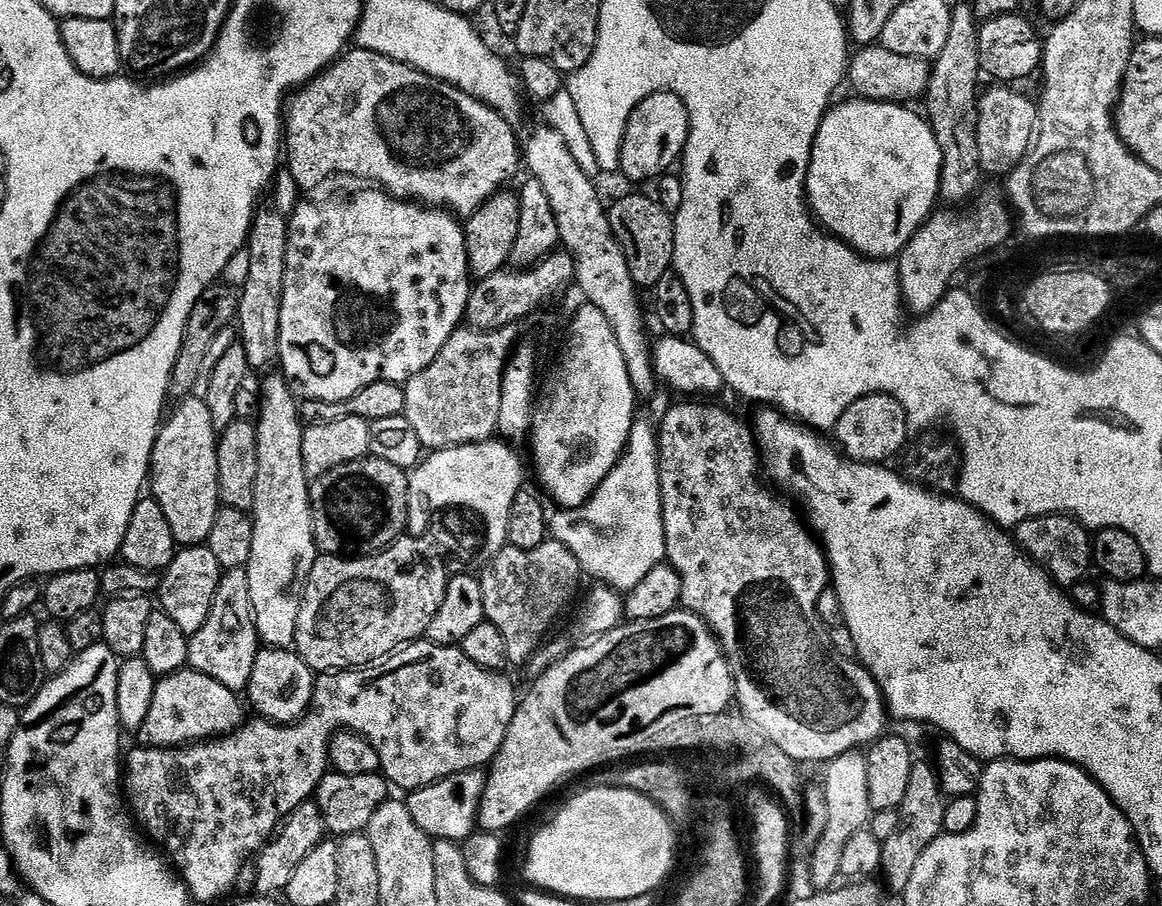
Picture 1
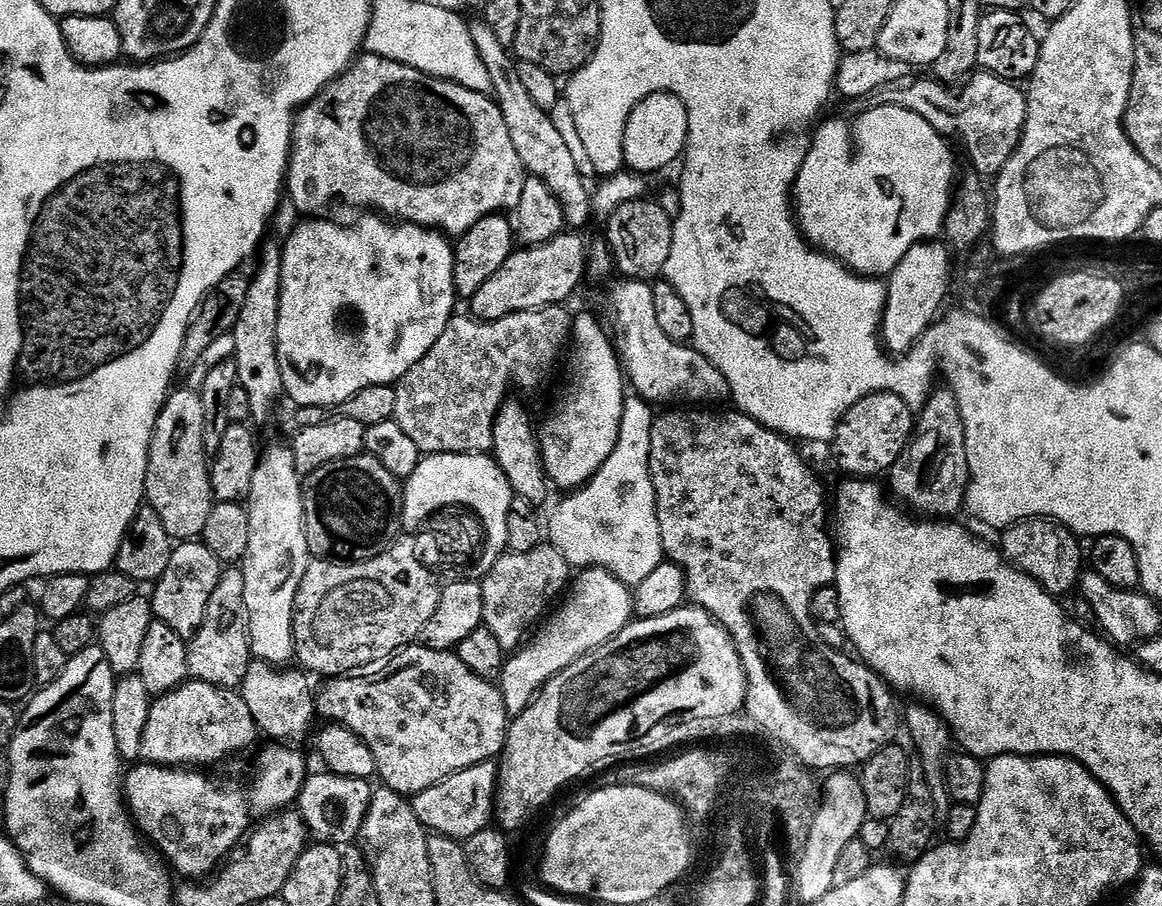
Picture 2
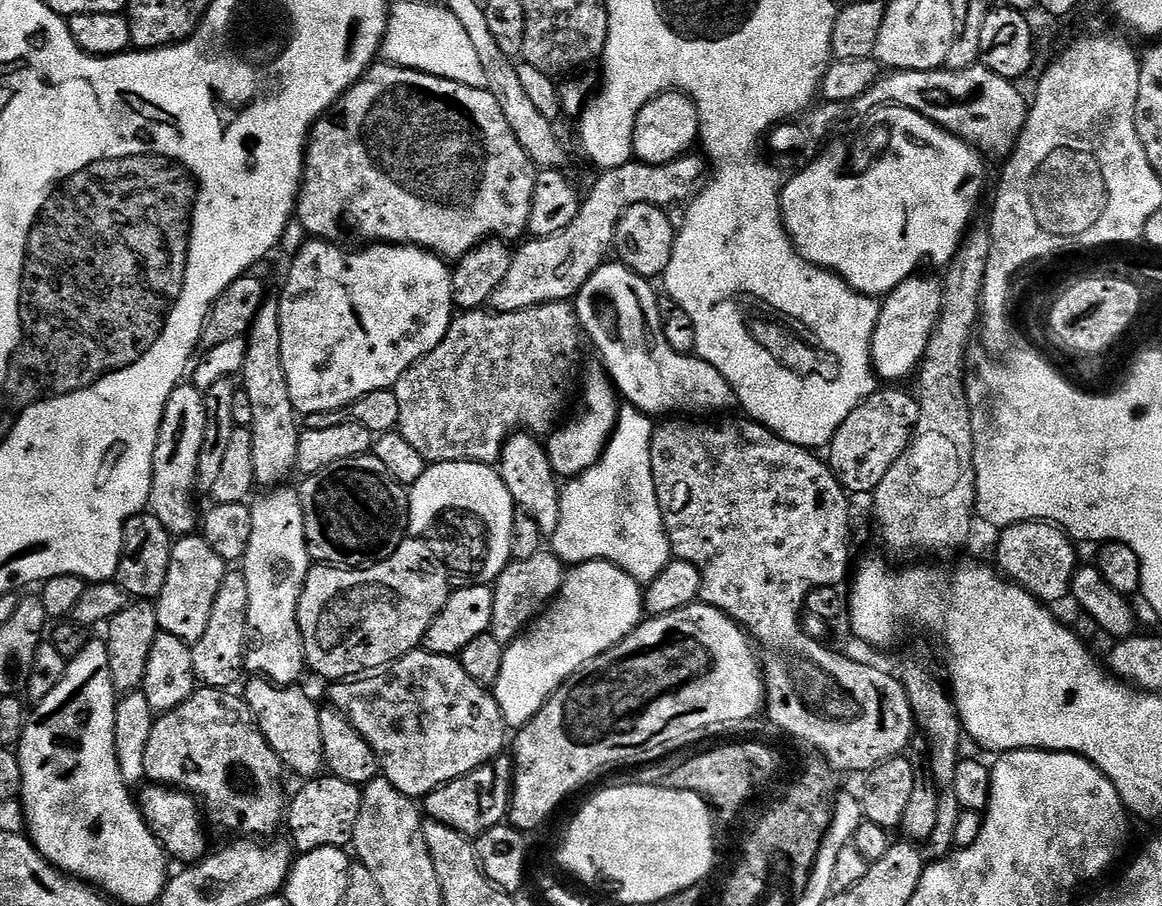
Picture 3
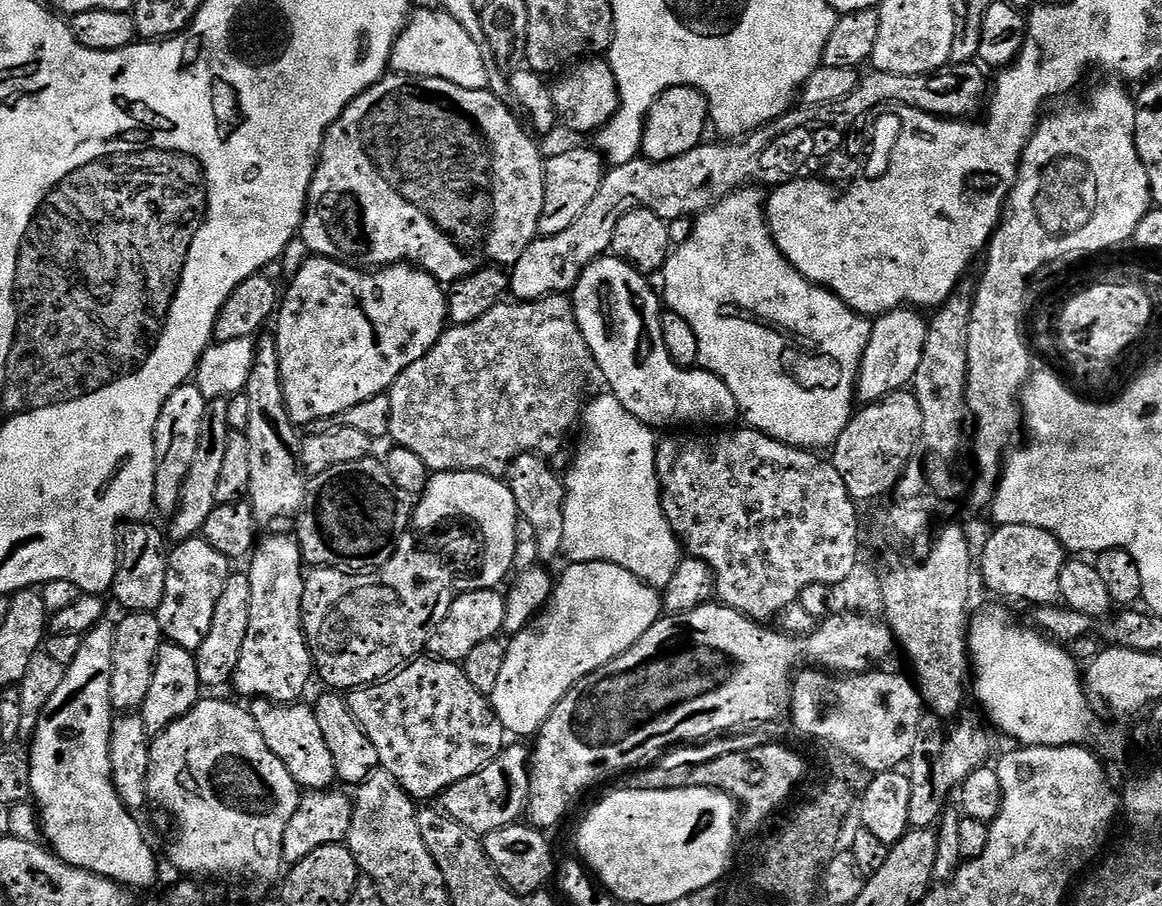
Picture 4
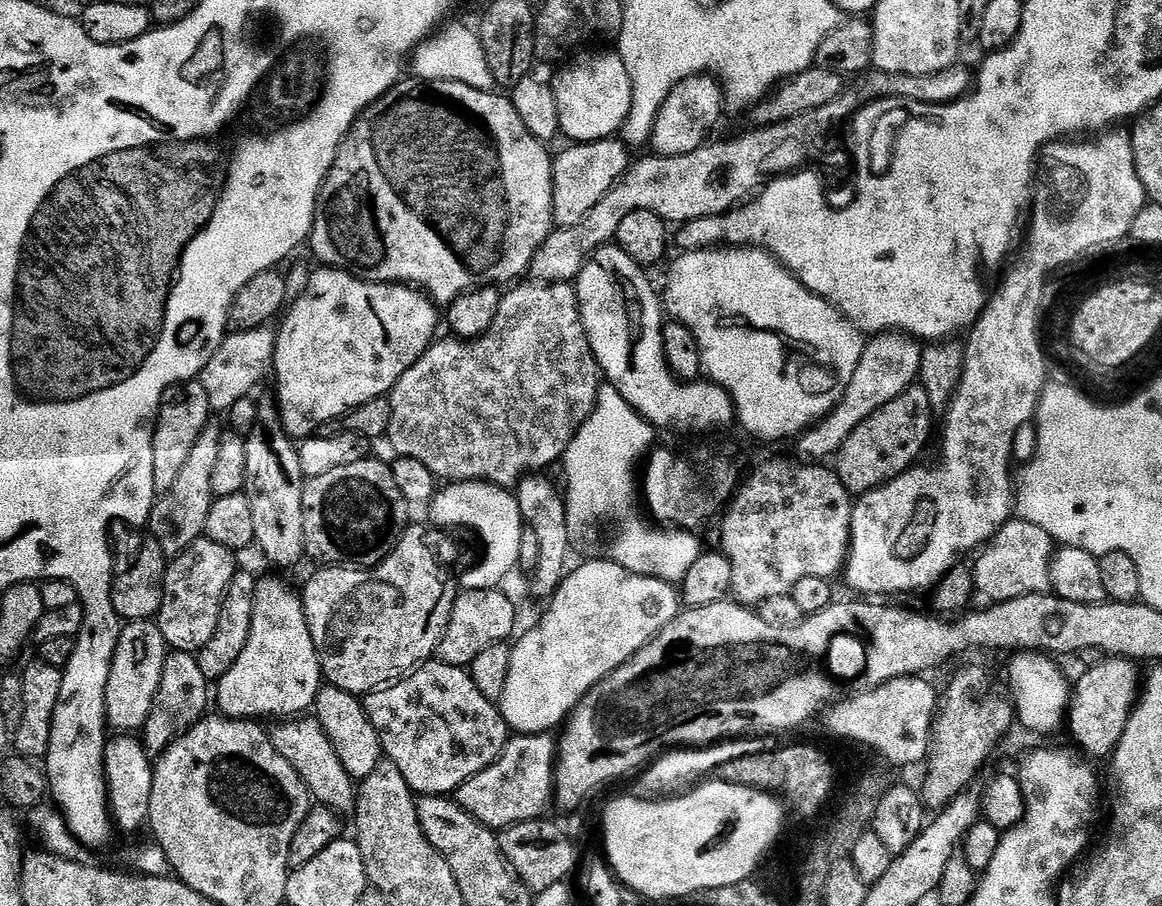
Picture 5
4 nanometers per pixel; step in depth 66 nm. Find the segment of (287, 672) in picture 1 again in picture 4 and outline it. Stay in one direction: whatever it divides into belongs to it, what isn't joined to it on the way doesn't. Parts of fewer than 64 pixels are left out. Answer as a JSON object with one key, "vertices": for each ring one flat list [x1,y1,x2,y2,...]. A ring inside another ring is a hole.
{"vertices":[[256,698,251,701,250,711,262,738,266,738,266,746,282,758,282,766,290,770,294,782,304,790,328,790,337,783,334,762,330,750,326,750,326,738,322,738,312,704,304,703,277,704,274,700]]}

